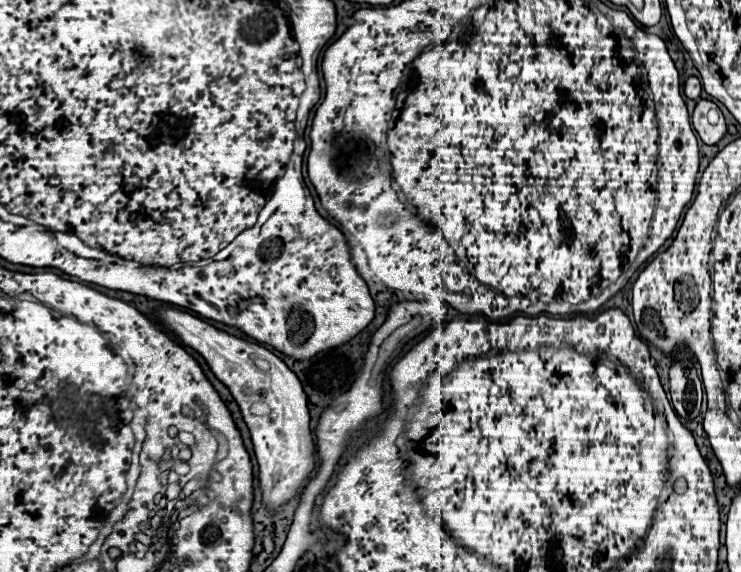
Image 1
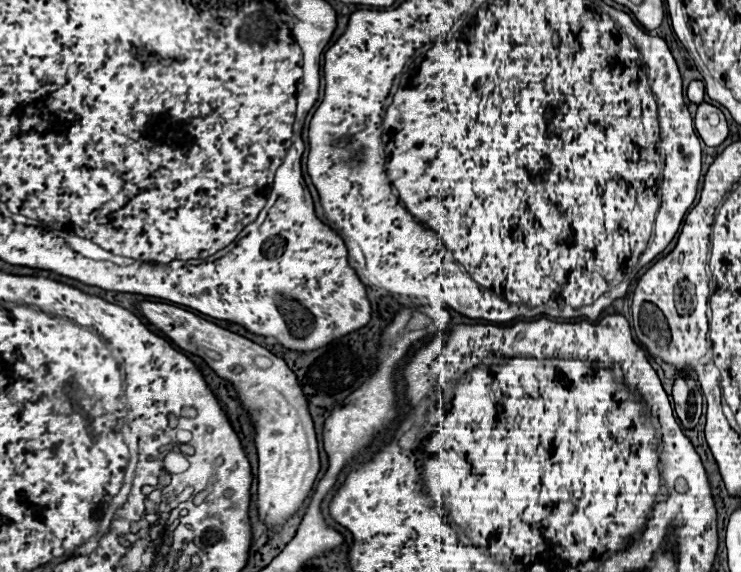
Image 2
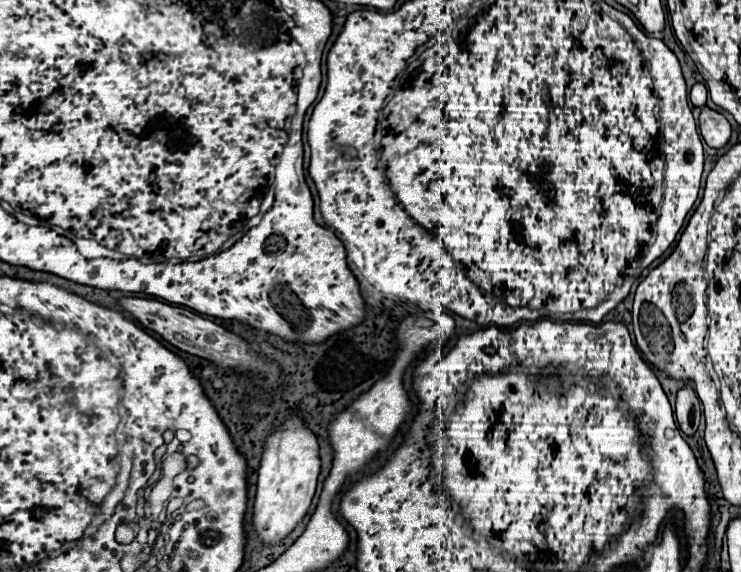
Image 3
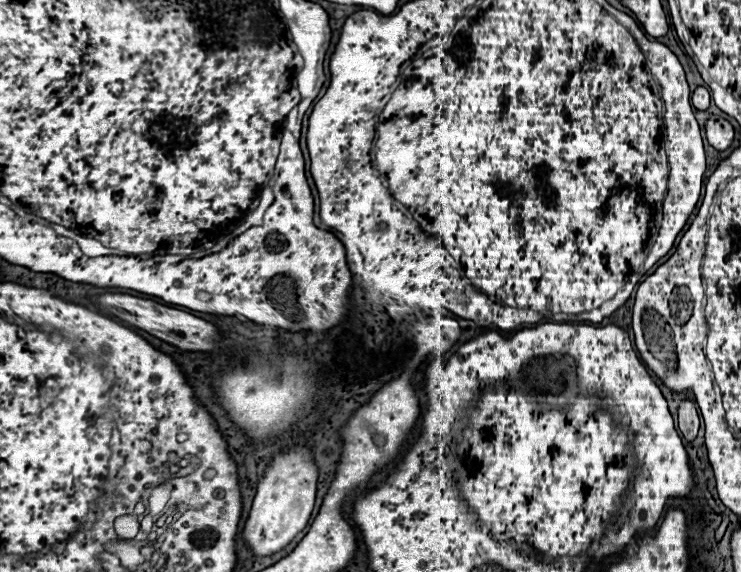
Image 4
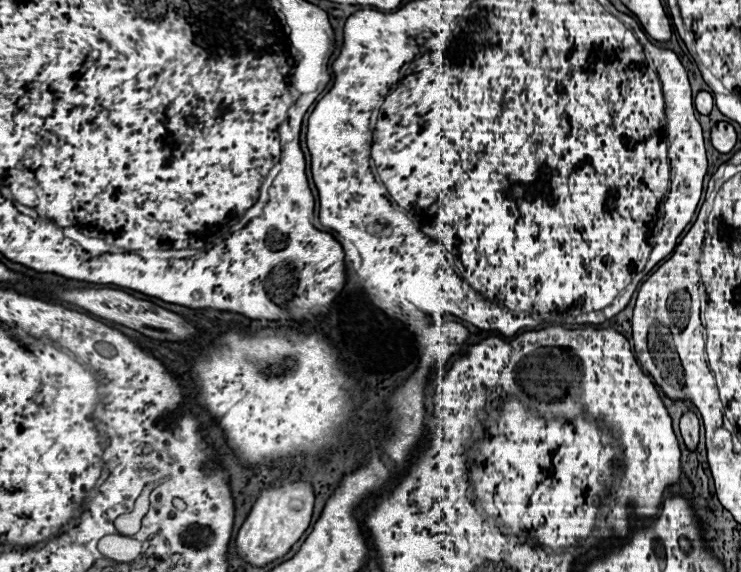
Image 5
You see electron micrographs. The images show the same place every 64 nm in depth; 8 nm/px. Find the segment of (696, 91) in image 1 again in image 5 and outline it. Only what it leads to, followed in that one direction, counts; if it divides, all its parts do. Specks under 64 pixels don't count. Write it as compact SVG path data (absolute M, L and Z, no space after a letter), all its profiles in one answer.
M704 90L698 92L694 104L696 104L696 110L698 110L700 114L710 114L710 110L712 110L712 106L714 106L712 94L710 94L710 92L704 92Z

